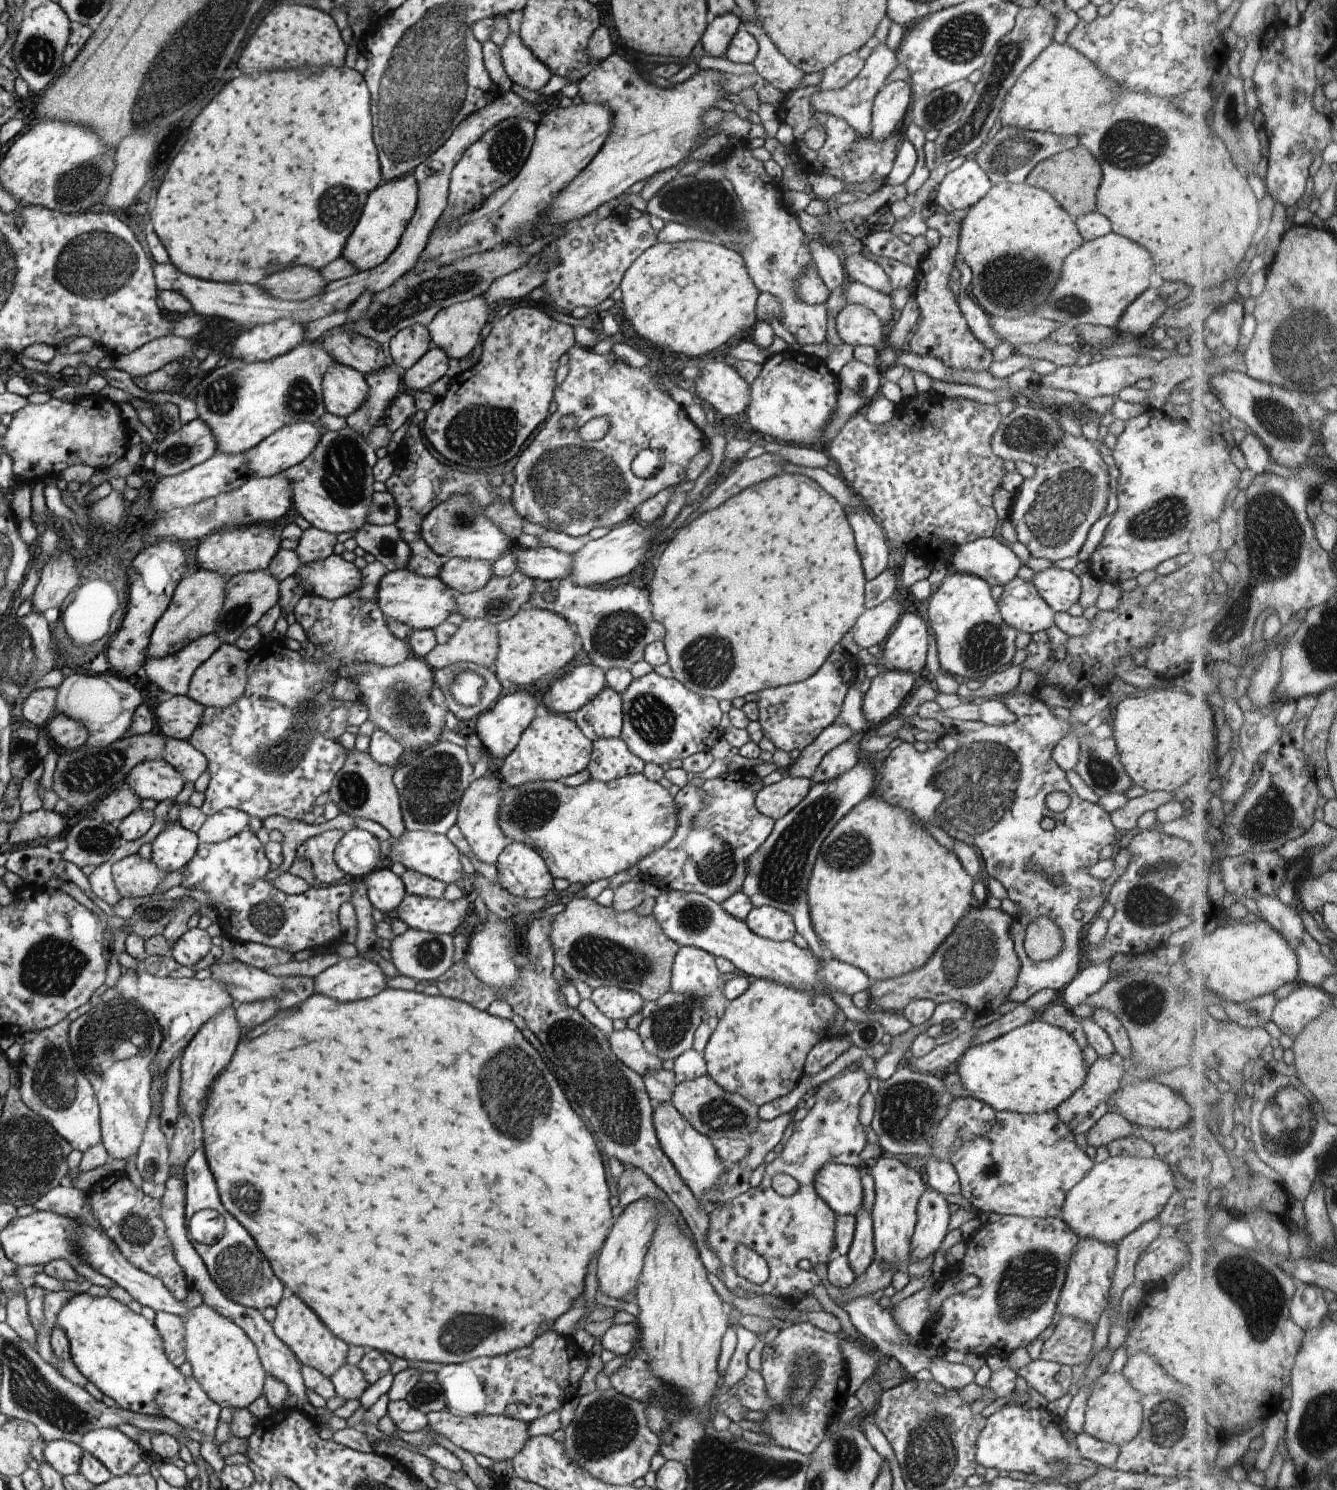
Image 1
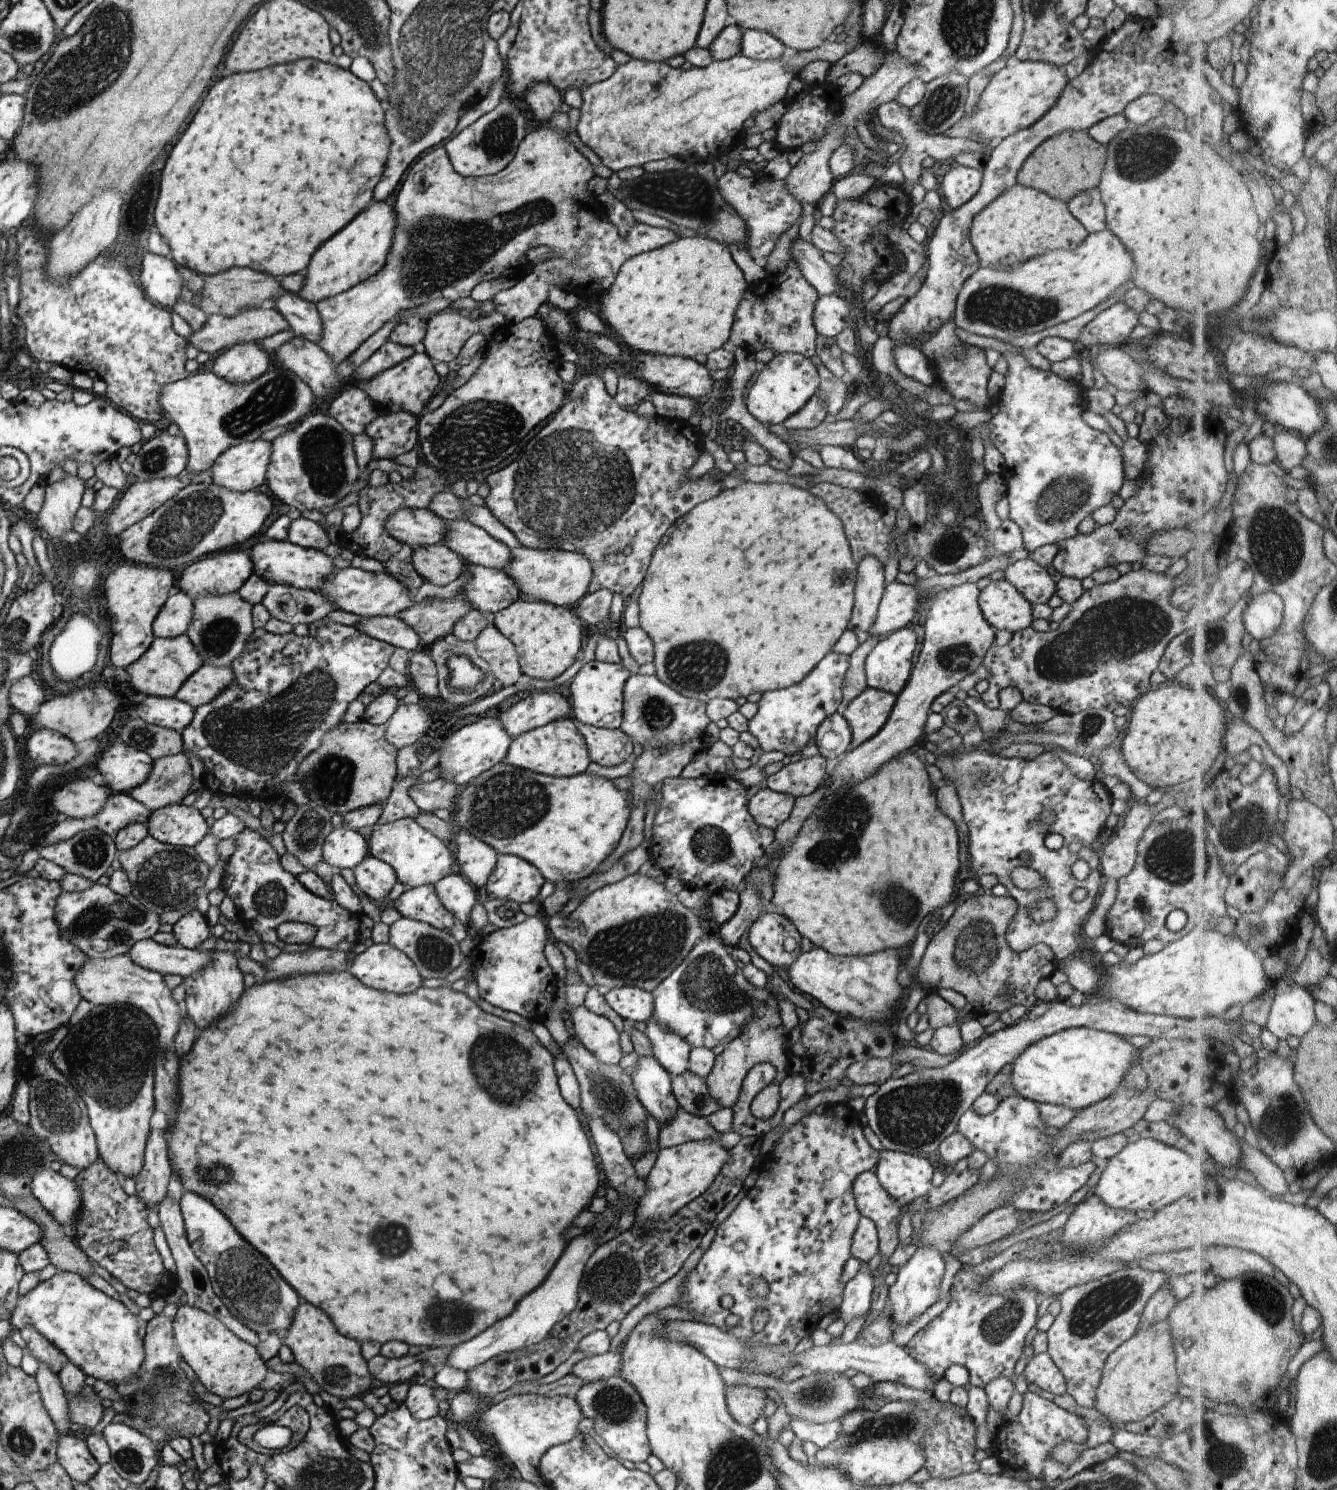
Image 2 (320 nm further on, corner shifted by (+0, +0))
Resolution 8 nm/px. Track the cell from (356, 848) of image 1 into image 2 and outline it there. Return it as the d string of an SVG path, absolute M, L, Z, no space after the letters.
M341 827L330 832L322 850L323 860L334 868L353 870L368 855L369 844L358 831Z

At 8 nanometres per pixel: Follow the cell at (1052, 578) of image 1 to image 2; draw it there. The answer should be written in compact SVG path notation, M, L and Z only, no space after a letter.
M1031 558L1009 564L1003 571L1003 579L1015 586L1032 605L1047 603L1057 592L1057 583L1051 578L1051 569L1038 565Z

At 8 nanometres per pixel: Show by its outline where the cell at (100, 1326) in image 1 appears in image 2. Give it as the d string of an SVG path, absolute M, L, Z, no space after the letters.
M59 1271L47 1281L40 1281L28 1293L20 1295L10 1322L19 1331L25 1326L34 1327L50 1344L61 1350L72 1364L81 1368L86 1376L94 1376L104 1382L118 1382L120 1385L126 1384L130 1378L137 1378L146 1358L142 1338L136 1332L136 1316L132 1316L122 1302L108 1297L78 1273Z

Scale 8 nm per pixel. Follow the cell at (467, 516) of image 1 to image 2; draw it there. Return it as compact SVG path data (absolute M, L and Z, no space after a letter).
M410 507L395 510L385 527L392 538L413 548L440 543L445 533L445 522L437 514Z

